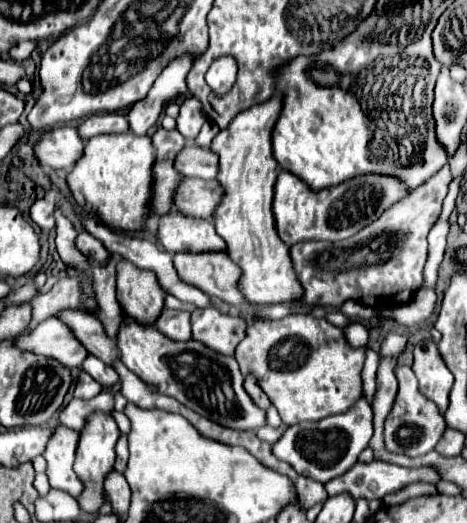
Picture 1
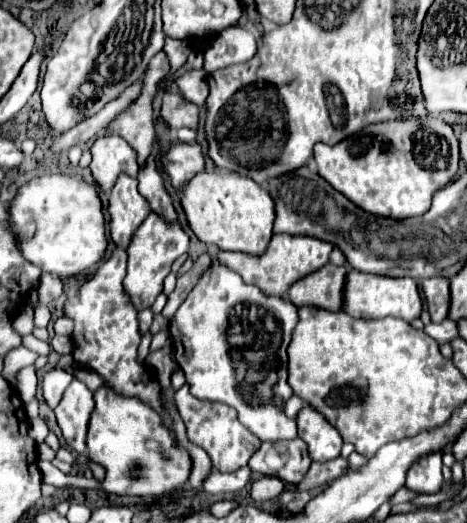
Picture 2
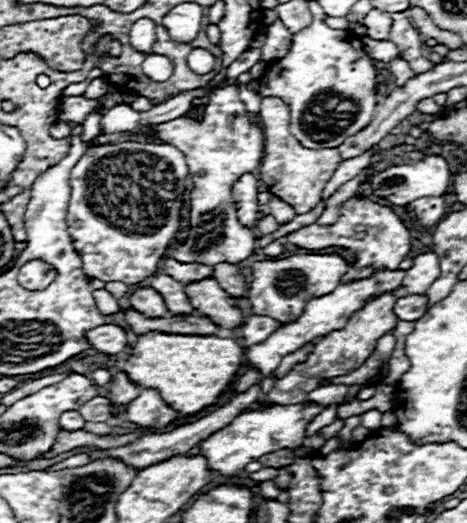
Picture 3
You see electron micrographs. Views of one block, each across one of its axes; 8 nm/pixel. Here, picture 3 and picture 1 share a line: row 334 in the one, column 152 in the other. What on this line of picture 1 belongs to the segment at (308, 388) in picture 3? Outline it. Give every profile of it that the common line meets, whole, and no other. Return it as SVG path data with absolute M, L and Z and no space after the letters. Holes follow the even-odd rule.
M122 316L116 344L120 350L120 360L146 384L158 386L160 394L172 396L190 410L232 430L256 430L266 424L264 410L254 406L252 398L242 386L244 376L234 358L226 358L196 340L170 340L154 326L138 324L128 316Z

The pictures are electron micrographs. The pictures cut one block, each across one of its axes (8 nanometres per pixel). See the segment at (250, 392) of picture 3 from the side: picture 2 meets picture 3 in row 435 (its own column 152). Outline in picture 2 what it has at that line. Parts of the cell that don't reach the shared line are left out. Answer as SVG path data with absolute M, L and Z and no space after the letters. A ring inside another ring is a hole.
M154 146L146 166L138 172L138 192L146 198L146 202L150 204L150 210L154 214L158 214L160 218L164 218L166 222L172 224L176 220L176 212L174 212L172 200L162 184L162 176L160 176L160 168L158 168L158 154L160 154L160 150L158 150L158 146Z

